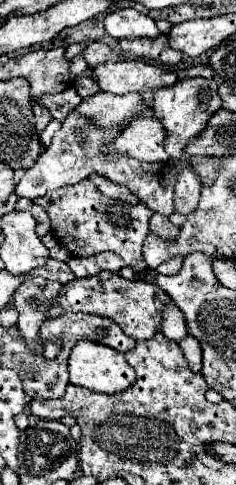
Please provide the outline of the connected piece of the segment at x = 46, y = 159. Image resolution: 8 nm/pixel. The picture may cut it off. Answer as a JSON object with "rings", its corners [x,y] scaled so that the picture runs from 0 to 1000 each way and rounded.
{"rings":[[[288,235],[288,243],[263,252],[263,264],[229,276],[220,297],[169,318],[153,338],[110,351],[93,371],[68,384],[68,408],[161,408],[186,404],[203,392],[263,388],[288,379],[322,379],[356,367],[373,367],[390,355],[432,359],[466,367],[492,379],[542,384],[576,404],[602,408],[619,425],[636,425],[653,437],[720,445],[737,437],[737,351],[720,351],[720,338],[669,338],[669,334],[585,334],[534,318],[449,318],[441,301],[475,293],[517,264],[492,260],[483,268],[415,268],[407,260],[381,260],[381,252],[347,252],[322,235]]]}

